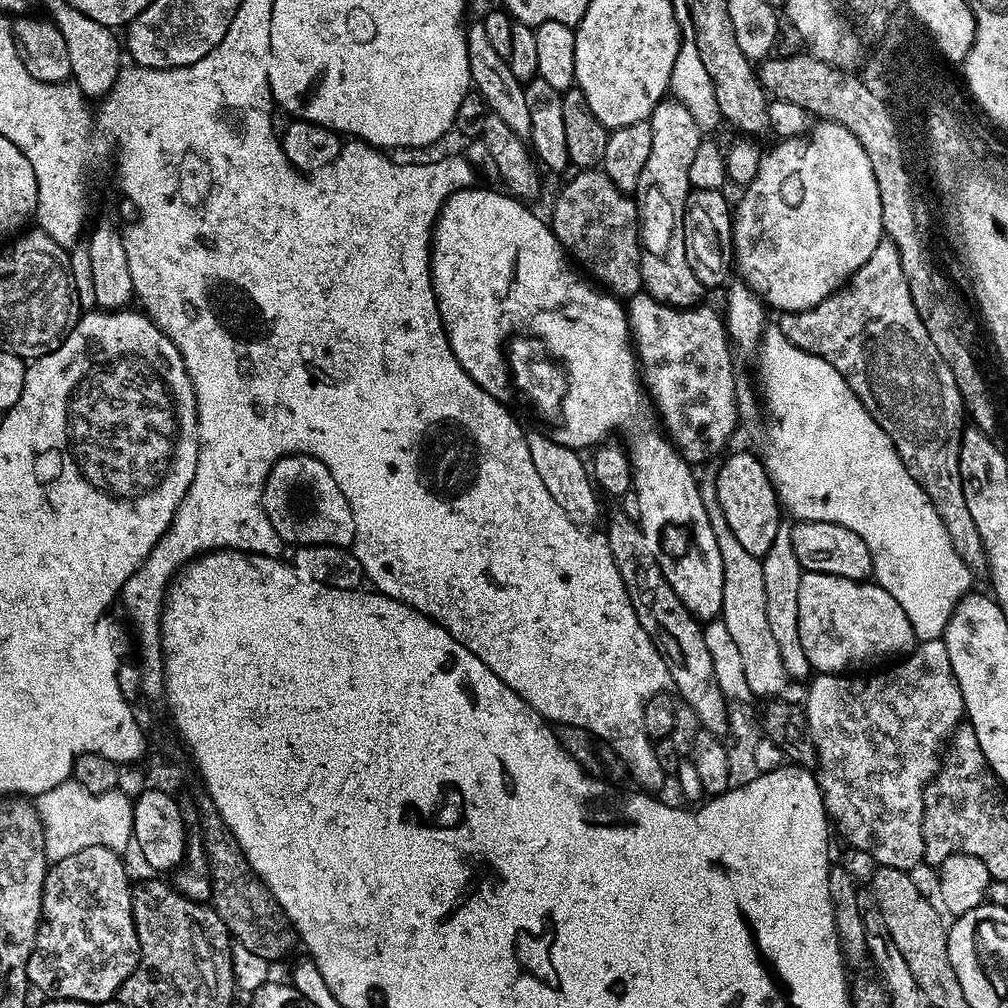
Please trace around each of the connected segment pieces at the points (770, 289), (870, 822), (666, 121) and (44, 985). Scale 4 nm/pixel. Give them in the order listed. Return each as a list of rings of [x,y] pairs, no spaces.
[[[822,120],[811,125],[806,138],[784,138],[772,149],[765,151],[760,157],[757,173],[747,187],[740,192],[740,201],[735,201],[732,218],[732,254],[735,271],[740,271],[739,279],[744,282],[756,296],[763,301],[769,309],[777,308],[777,313],[805,312],[818,306],[828,296],[832,296],[839,288],[852,279],[853,274],[863,266],[874,254],[874,250],[885,239],[882,226],[882,200],[878,198],[878,184],[874,178],[874,168],[862,150],[862,144],[844,126],[835,124],[832,120]]]
[[[943,639],[917,643],[896,663],[900,662],[877,676],[835,672],[813,675],[807,685],[806,715],[808,735],[818,761],[818,788],[824,795],[831,823],[833,820],[844,831],[845,838],[858,851],[877,860],[879,867],[909,873],[914,866],[924,863],[924,791],[940,771],[946,741],[960,727],[966,713]]]
[[[665,98],[657,104],[652,115],[647,119],[652,131],[650,155],[642,174],[638,174],[638,186],[634,193],[636,216],[640,220],[640,269],[642,270],[642,288],[655,300],[670,304],[673,308],[690,308],[701,303],[700,295],[706,292],[704,285],[698,282],[690,262],[686,258],[686,238],[684,237],[684,204],[692,188],[690,166],[694,163],[694,154],[702,139],[702,130],[690,118],[690,112],[674,98]]]
[[[86,846],[86,850],[78,850],[78,854],[70,854],[49,867],[42,890],[38,934],[26,966],[29,985],[35,991],[37,988],[44,998],[77,1000],[90,1006],[104,1004],[119,993],[122,982],[138,966],[140,943],[132,913],[133,885],[128,884],[128,872],[120,856],[114,848]]]

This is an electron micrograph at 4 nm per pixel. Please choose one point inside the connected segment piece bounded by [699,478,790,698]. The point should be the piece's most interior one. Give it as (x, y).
(743, 611)

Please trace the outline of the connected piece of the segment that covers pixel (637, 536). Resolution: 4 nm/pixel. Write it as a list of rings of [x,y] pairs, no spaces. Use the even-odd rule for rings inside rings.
[[[615,510],[608,516],[606,535],[610,554],[614,554],[614,566],[618,566],[618,574],[622,574],[622,586],[626,586],[630,606],[634,606],[634,614],[638,614],[638,626],[646,630],[650,642],[654,642],[658,654],[666,662],[672,679],[671,687],[680,691],[679,699],[688,703],[703,731],[727,737],[730,704],[716,681],[710,646],[706,646],[704,637],[705,625],[686,610],[682,598],[670,590],[670,582],[666,582],[666,574],[662,574],[662,566],[658,566],[656,556],[646,543],[646,534],[642,534],[637,521],[631,520],[621,510]]]

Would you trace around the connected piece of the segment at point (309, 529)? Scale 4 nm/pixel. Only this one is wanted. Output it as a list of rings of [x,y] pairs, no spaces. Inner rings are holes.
[[[284,456],[272,467],[264,487],[264,509],[266,518],[270,518],[270,526],[274,526],[278,538],[285,545],[328,544],[330,547],[348,548],[354,538],[354,514],[350,502],[346,502],[346,494],[342,494],[334,474],[330,474],[327,466],[313,456]]]

